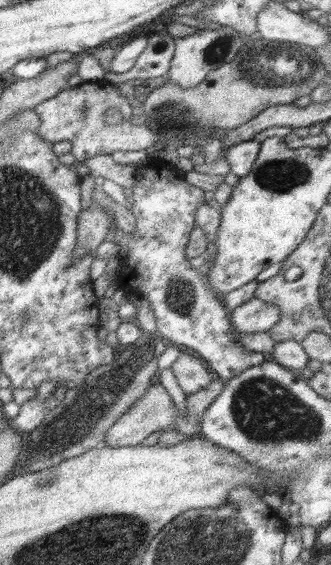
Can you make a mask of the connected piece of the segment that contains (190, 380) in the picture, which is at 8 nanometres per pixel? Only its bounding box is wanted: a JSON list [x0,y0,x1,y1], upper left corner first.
[170,352,215,396]

